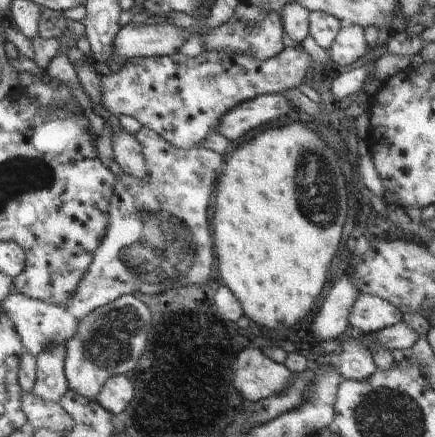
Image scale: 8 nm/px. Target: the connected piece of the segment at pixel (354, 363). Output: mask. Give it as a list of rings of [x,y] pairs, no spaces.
[[[349,338],[341,342],[333,358],[333,366],[343,376],[343,380],[355,380],[355,382],[369,378],[377,370],[371,350],[361,346],[359,338]]]

